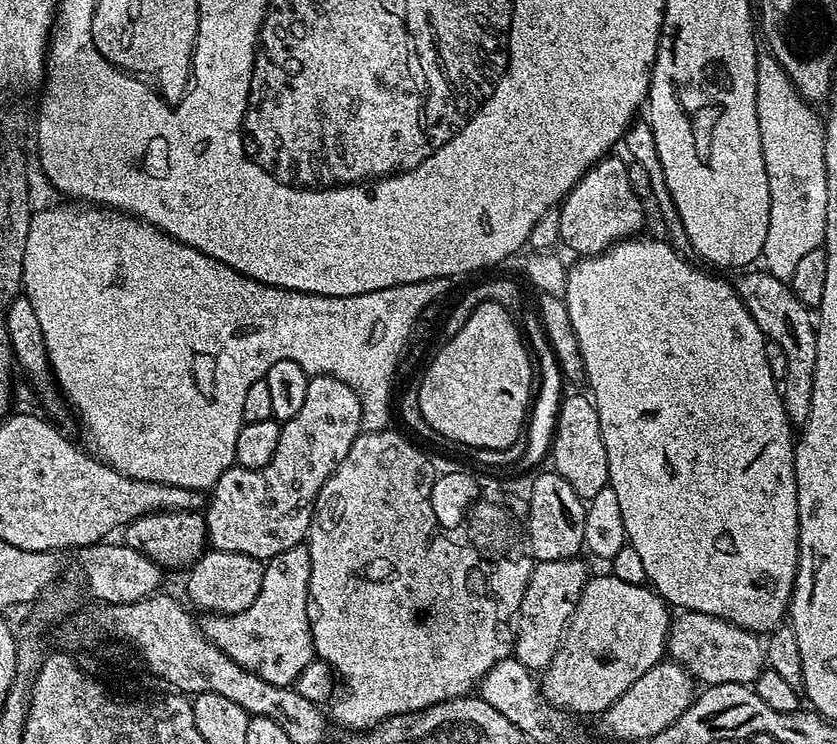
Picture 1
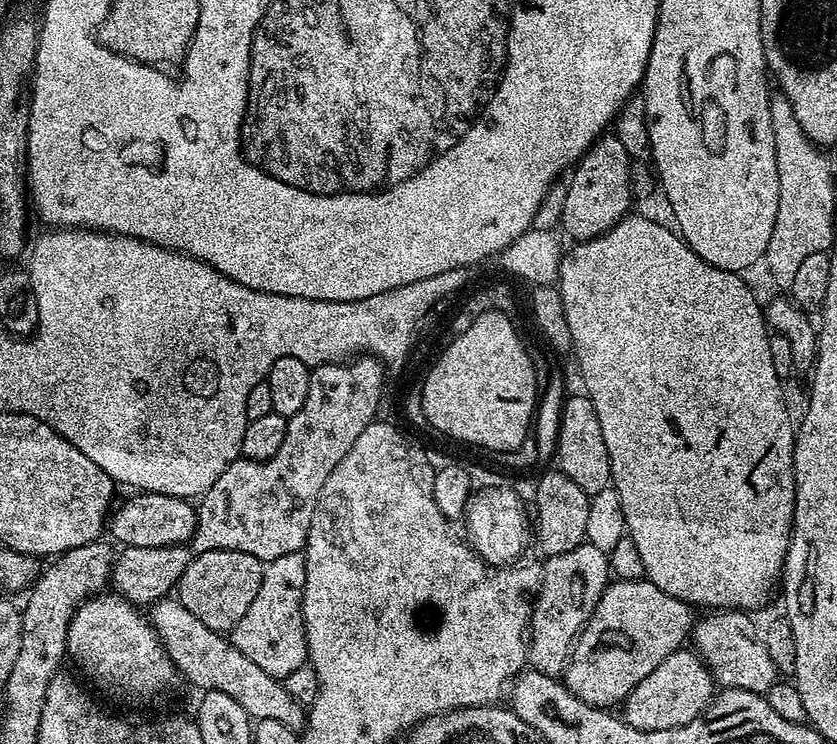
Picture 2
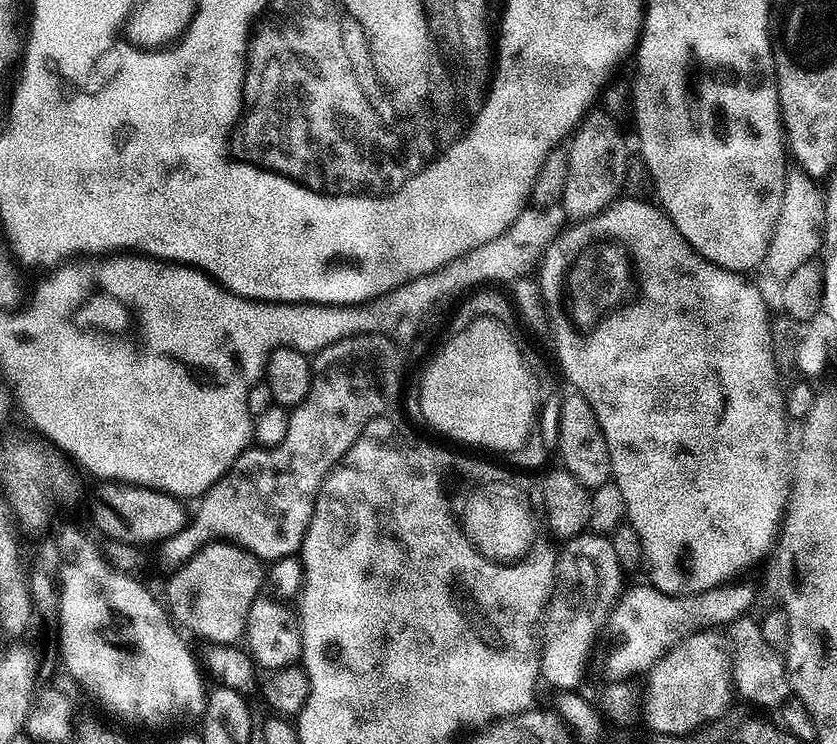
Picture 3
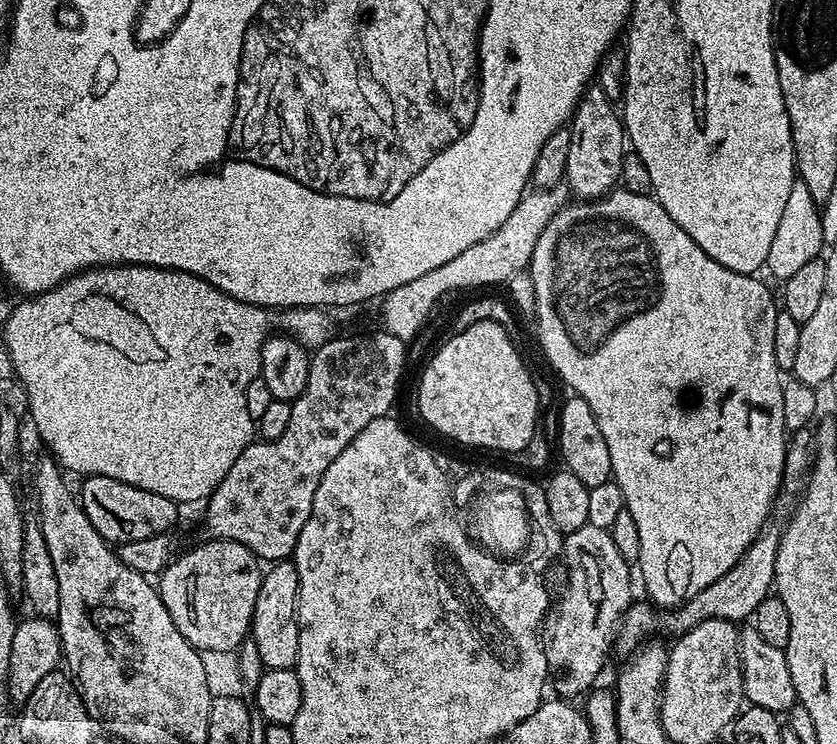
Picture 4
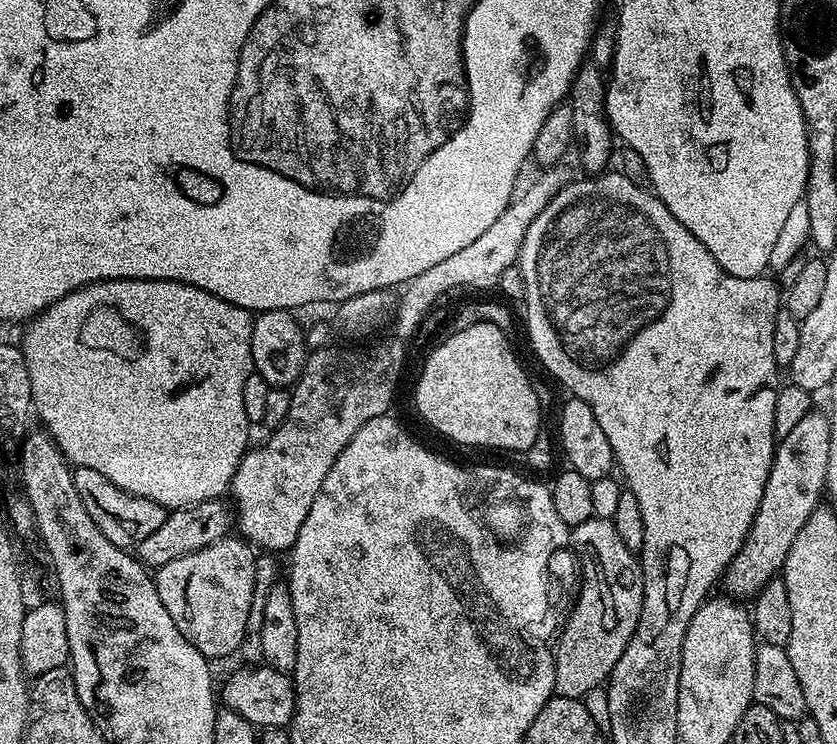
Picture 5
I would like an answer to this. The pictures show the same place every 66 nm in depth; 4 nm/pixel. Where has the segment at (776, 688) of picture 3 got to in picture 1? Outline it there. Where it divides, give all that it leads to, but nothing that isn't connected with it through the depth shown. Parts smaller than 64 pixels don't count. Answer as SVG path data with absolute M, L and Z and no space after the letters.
M681 611L677 616L668 630L666 656L671 663L681 664L693 681L701 680L704 686L722 682L755 685L758 674L766 667L766 648L757 633L701 612Z

